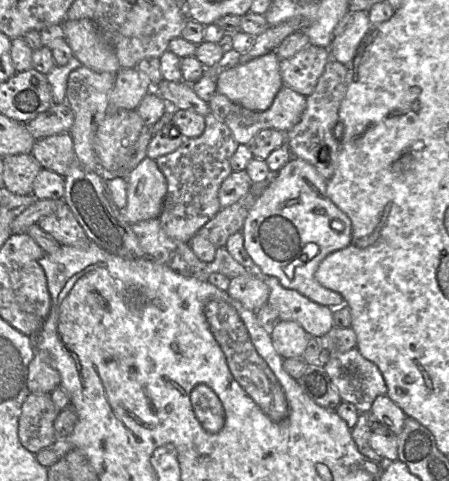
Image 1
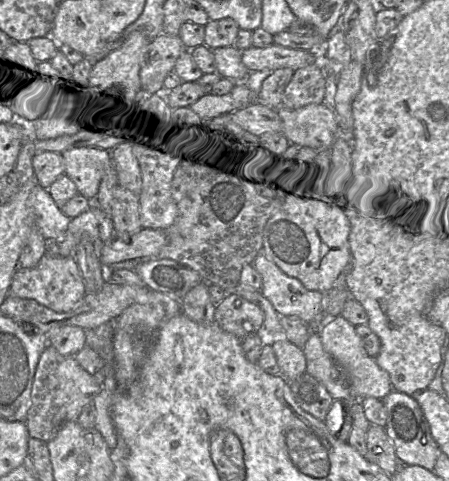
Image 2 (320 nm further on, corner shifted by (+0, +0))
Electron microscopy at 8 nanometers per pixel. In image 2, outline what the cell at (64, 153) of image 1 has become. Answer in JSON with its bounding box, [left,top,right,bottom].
[64,147,111,202]

